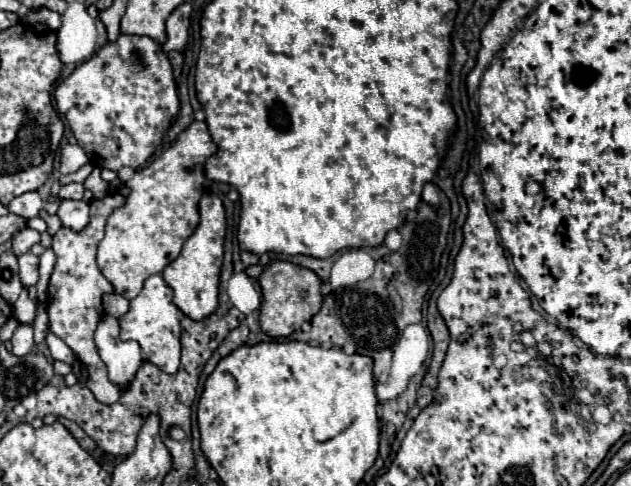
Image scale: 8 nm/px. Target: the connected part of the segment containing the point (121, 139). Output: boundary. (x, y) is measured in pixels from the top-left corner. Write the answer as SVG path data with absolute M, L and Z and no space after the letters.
M120 34L116 42L108 42L90 60L80 64L66 80L56 86L54 98L58 112L68 120L70 130L74 132L90 162L98 168L108 168L114 172L122 170L124 166L140 168L162 144L164 132L170 128L172 118L180 110L172 66L160 44L146 36L128 34Z

